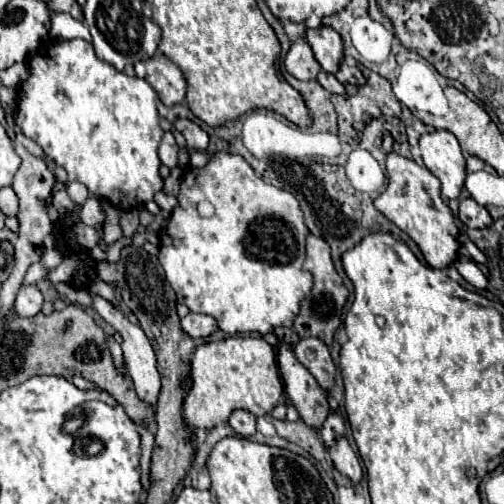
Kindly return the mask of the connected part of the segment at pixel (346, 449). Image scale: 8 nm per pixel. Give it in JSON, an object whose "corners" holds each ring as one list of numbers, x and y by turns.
{"corners":[[339,439,335,441,333,447,327,449,337,471,345,477,349,477,355,485,361,483,363,479,363,469,361,469,361,463,359,463,359,457,355,455,355,451,351,449,351,445,347,443,347,439]]}

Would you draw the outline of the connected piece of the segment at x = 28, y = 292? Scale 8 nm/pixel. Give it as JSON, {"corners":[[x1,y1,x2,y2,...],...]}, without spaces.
{"corners":[[21,285,17,299,15,299,15,313,19,317,33,317,41,311,43,295,37,289,37,285]]}

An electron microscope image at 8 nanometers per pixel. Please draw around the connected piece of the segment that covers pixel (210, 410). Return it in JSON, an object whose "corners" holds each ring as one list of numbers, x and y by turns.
{"corners":[[229,337,229,339,217,341,217,343,199,345,193,353,191,377,193,377,193,387,191,387,189,395,185,397,183,419,187,425,191,425,195,429,201,429,201,427,213,429,217,423,227,421,235,409,245,409,245,411,253,413,255,417,267,415,283,399,283,383,281,383,281,375,279,375,277,355,275,355,275,349,263,337]]}

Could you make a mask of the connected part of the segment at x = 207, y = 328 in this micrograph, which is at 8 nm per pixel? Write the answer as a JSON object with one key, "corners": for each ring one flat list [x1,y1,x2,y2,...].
{"corners":[[189,313,187,317,181,319,181,327,187,335,191,335,193,339,199,339,199,337,209,337,211,333,215,333,217,331,217,321,211,315]]}

